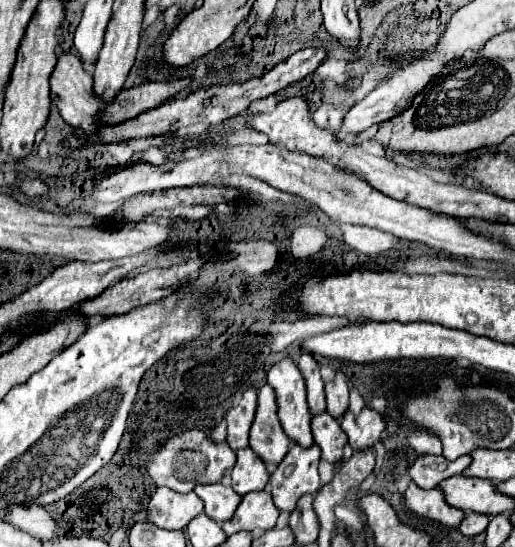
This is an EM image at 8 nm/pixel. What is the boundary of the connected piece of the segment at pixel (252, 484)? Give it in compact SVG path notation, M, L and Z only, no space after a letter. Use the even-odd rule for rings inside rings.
M250 447L236 451L236 465L232 469L232 489L238 495L246 495L250 491L262 491L270 479L264 463L260 457L256 457Z

